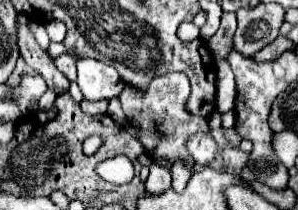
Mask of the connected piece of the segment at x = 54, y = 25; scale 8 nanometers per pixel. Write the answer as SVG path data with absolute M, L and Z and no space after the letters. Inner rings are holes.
M51 20L51 22L45 24L45 28L47 28L47 34L49 34L49 38L53 42L63 42L63 38L65 38L65 24L61 20Z

